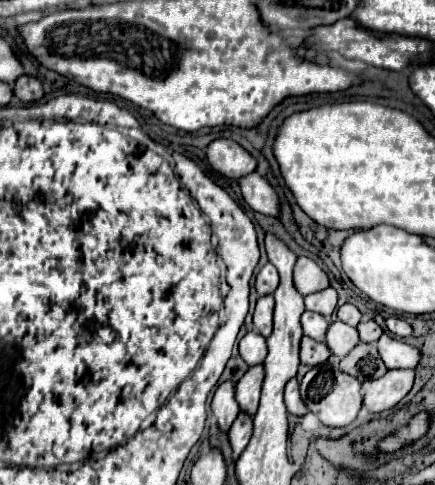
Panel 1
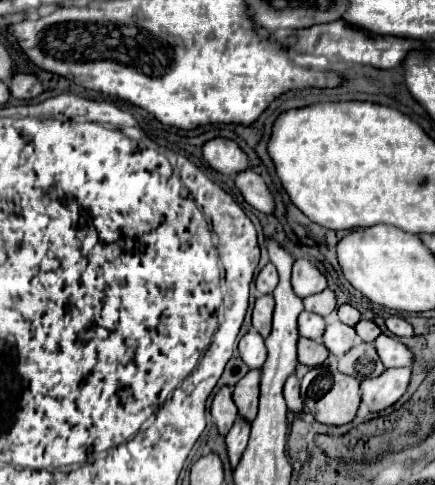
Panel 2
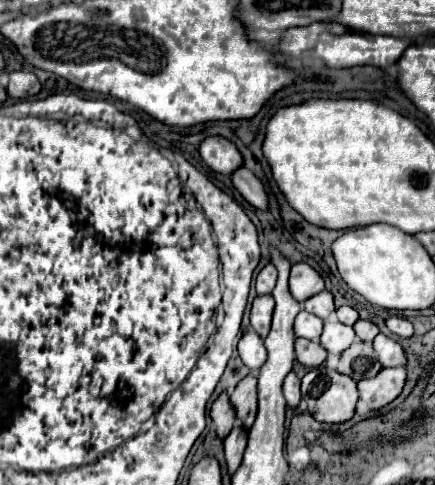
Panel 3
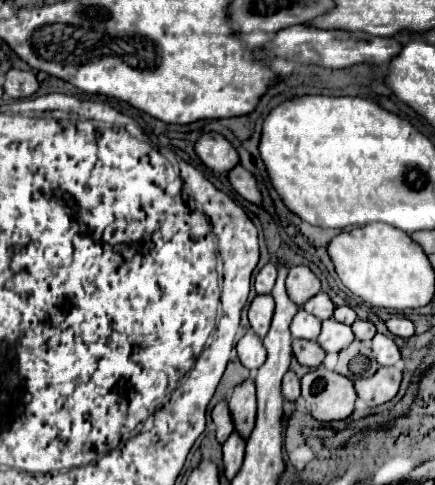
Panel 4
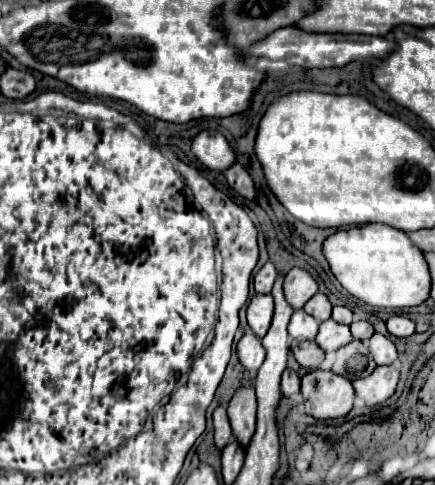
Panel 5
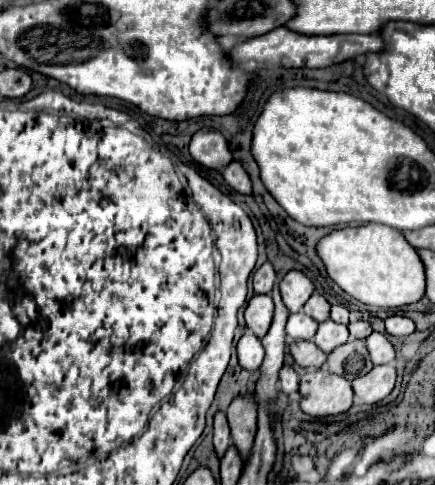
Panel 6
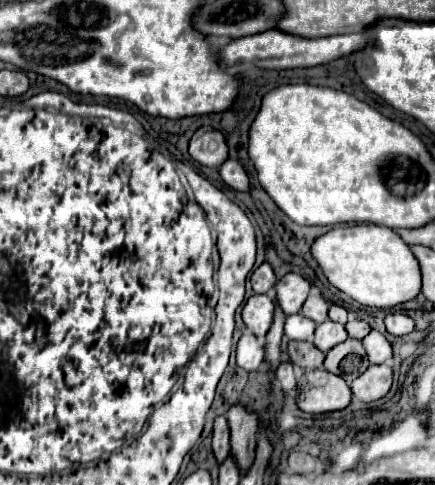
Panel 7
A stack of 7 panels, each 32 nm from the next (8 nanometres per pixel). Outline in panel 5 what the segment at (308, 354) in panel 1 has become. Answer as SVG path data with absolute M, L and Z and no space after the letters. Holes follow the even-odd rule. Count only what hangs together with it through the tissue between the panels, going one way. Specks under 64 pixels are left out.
M292 340L290 350L292 350L296 362L304 368L318 368L324 362L324 352L320 350L320 346L316 342Z

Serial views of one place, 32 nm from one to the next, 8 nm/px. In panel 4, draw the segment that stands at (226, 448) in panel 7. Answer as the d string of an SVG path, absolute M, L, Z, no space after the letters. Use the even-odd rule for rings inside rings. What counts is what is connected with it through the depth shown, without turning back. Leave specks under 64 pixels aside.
M222 400L222 402L218 402L214 406L212 420L216 424L216 440L218 440L218 444L224 444L230 438L230 434L232 434L232 418L228 416L226 400Z

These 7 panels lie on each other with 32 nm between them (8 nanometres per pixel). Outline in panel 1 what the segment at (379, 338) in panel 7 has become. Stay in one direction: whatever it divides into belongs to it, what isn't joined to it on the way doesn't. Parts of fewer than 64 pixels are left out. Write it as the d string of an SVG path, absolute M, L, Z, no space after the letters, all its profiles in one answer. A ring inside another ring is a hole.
M382 334L378 340L378 352L386 368L414 368L418 364L418 350L404 344L398 338Z

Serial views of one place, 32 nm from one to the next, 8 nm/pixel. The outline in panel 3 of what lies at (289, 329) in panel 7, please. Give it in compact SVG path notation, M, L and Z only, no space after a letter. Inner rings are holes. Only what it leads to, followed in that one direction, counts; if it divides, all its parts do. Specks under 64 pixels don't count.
M302 310L296 320L294 320L294 334L298 338L306 338L306 340L312 340L312 342L318 342L320 338L320 332L322 332L322 320L306 310Z

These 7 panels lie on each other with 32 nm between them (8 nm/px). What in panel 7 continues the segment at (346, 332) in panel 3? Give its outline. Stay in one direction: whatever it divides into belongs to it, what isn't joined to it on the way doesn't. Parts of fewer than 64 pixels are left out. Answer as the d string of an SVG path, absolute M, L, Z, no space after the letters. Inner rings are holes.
M326 320L320 326L316 326L316 332L314 332L312 342L314 342L314 346L318 350L328 352L328 348L344 342L346 338L348 338L348 334L346 334L346 330L344 330L342 324L336 324L332 320Z

